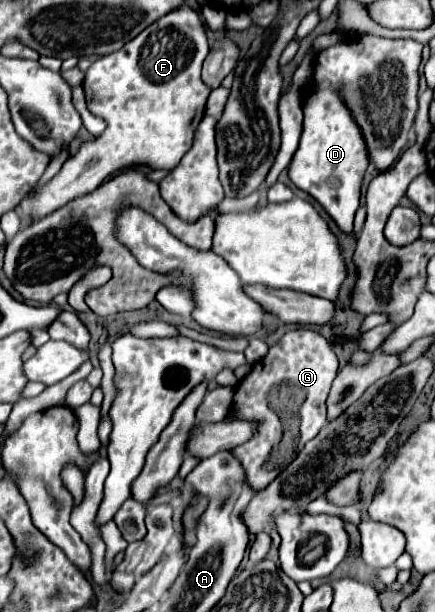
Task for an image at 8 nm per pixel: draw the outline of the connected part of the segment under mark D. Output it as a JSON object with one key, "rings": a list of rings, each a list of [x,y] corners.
{"rings":[[[322,86],[304,104],[304,130],[288,166],[288,178],[328,212],[340,232],[350,234],[356,210],[360,208],[360,188],[366,168],[368,152],[360,128],[352,120],[338,90],[334,86]]]}

